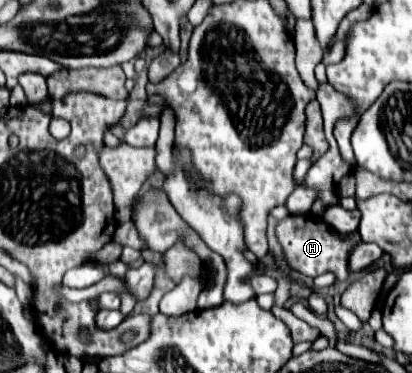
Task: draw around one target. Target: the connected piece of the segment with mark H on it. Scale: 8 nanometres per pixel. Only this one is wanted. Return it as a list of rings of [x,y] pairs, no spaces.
[[[307,213],[307,215],[291,215],[289,219],[283,219],[277,223],[277,239],[285,251],[289,267],[293,267],[299,273],[305,273],[307,277],[317,277],[325,271],[333,271],[337,279],[345,279],[349,273],[347,257],[349,249],[353,249],[361,237],[359,233],[351,233],[347,239],[341,239],[339,233],[331,231],[331,227],[321,221],[321,217]]]

